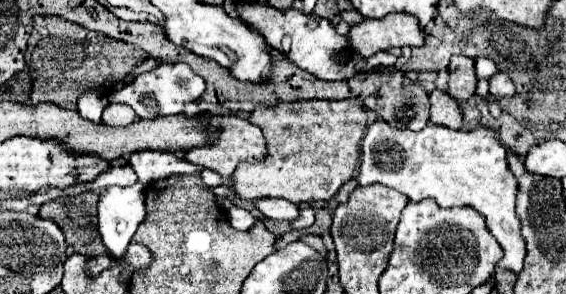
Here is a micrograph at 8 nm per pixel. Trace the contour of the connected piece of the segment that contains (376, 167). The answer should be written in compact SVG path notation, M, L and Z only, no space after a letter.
M375 121L363 139L357 185L365 187L379 183L401 191L413 203L431 197L441 207L473 207L485 217L489 233L505 253L497 265L519 273L523 269L525 241L521 237L521 221L515 213L517 179L509 171L505 155L507 149L489 127L453 131L427 123L425 129L415 133Z

